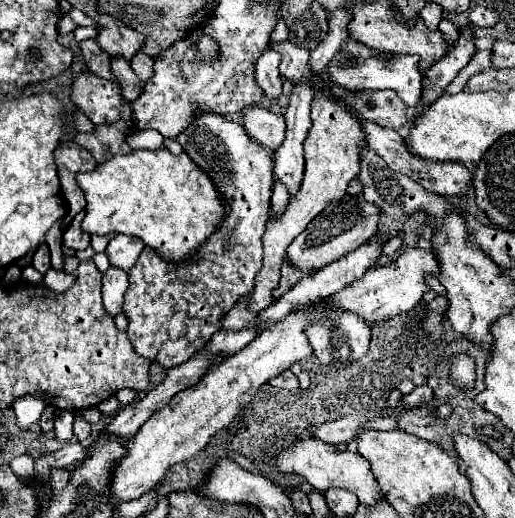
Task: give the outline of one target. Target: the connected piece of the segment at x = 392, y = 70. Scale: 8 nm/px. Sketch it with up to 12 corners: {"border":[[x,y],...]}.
{"border":[[338,54],[326,78],[346,90],[388,88],[414,108],[420,58],[398,54],[346,62]]}

